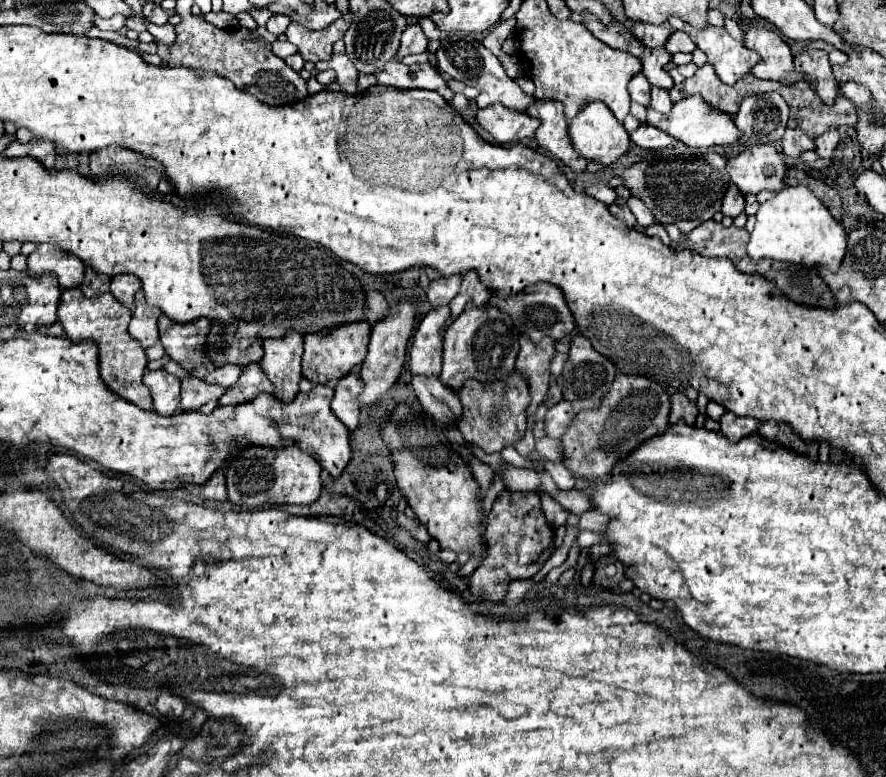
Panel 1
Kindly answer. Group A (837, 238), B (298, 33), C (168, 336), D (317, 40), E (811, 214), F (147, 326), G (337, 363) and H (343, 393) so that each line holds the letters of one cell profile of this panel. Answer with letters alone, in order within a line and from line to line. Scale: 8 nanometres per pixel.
A E
B D
C
F
G
H

